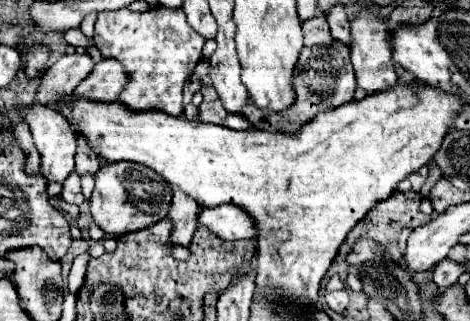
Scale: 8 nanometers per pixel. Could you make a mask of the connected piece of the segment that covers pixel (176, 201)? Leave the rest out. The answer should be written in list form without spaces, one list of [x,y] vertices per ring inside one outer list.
[[[176,190],[172,196],[172,204],[170,204],[170,214],[166,216],[166,220],[172,222],[172,232],[170,238],[174,244],[182,244],[182,246],[190,246],[192,242],[192,234],[196,230],[196,208],[200,208],[198,204],[194,204],[194,200]]]

